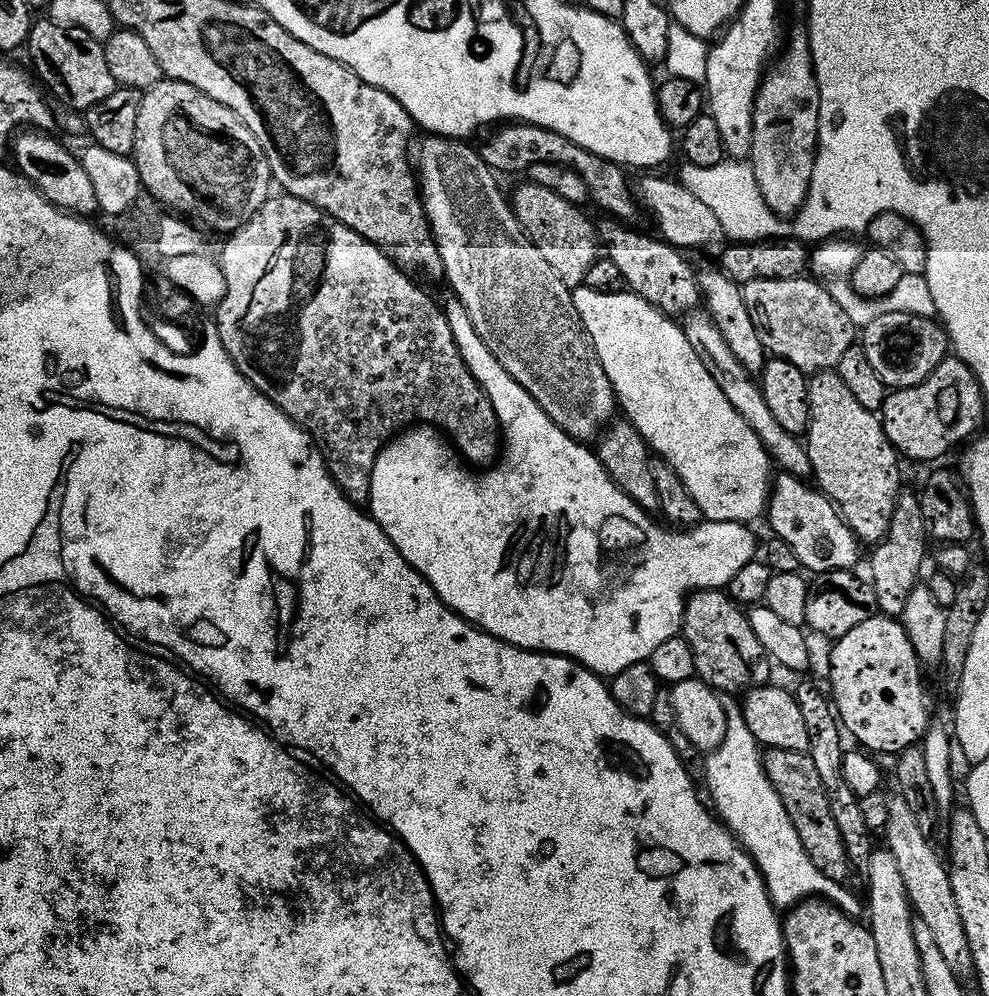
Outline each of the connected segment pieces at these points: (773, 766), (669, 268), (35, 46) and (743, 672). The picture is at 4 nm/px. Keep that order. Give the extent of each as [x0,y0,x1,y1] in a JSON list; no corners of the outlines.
[[761,747,852,884],[598,218,698,314],[27,18,118,110],[682,588,773,694]]

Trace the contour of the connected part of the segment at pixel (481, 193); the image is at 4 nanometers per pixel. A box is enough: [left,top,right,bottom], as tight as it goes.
[414,134,618,442]

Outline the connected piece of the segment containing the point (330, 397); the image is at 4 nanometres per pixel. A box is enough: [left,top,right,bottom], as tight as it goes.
[214,195,502,506]

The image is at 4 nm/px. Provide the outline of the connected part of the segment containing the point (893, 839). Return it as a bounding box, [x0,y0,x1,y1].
[882,793,972,974]

